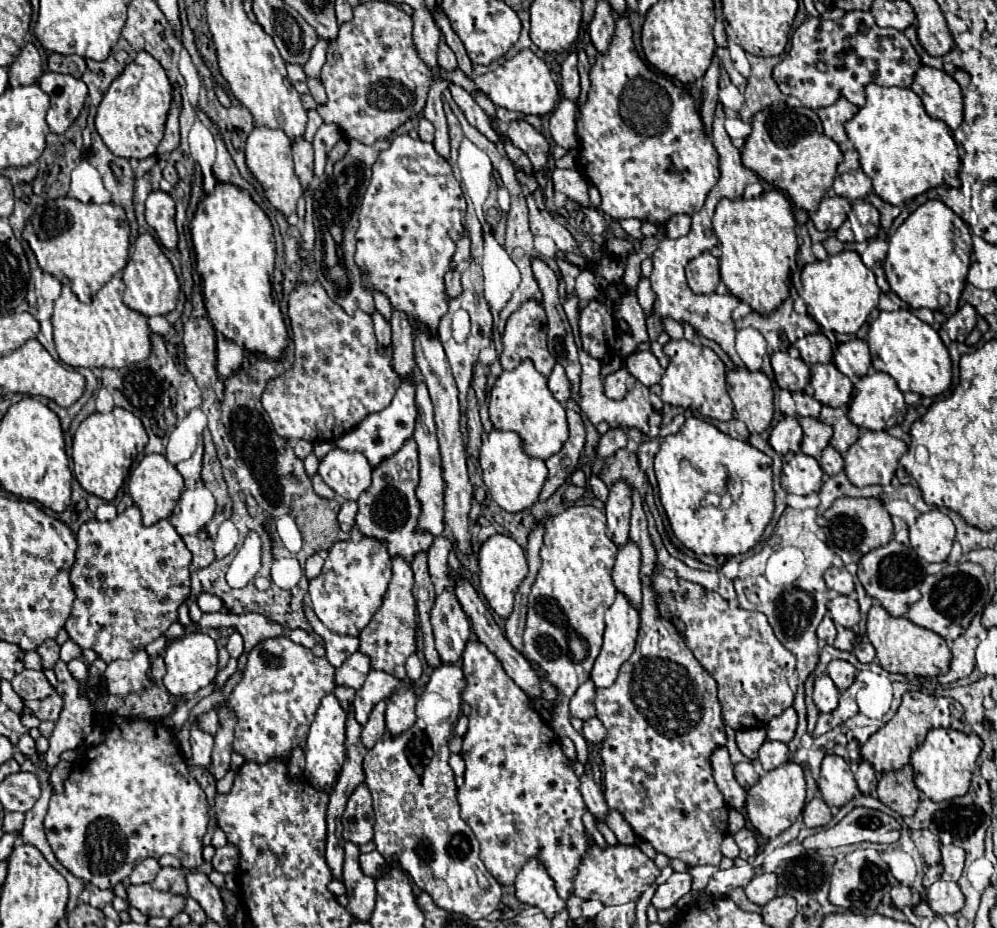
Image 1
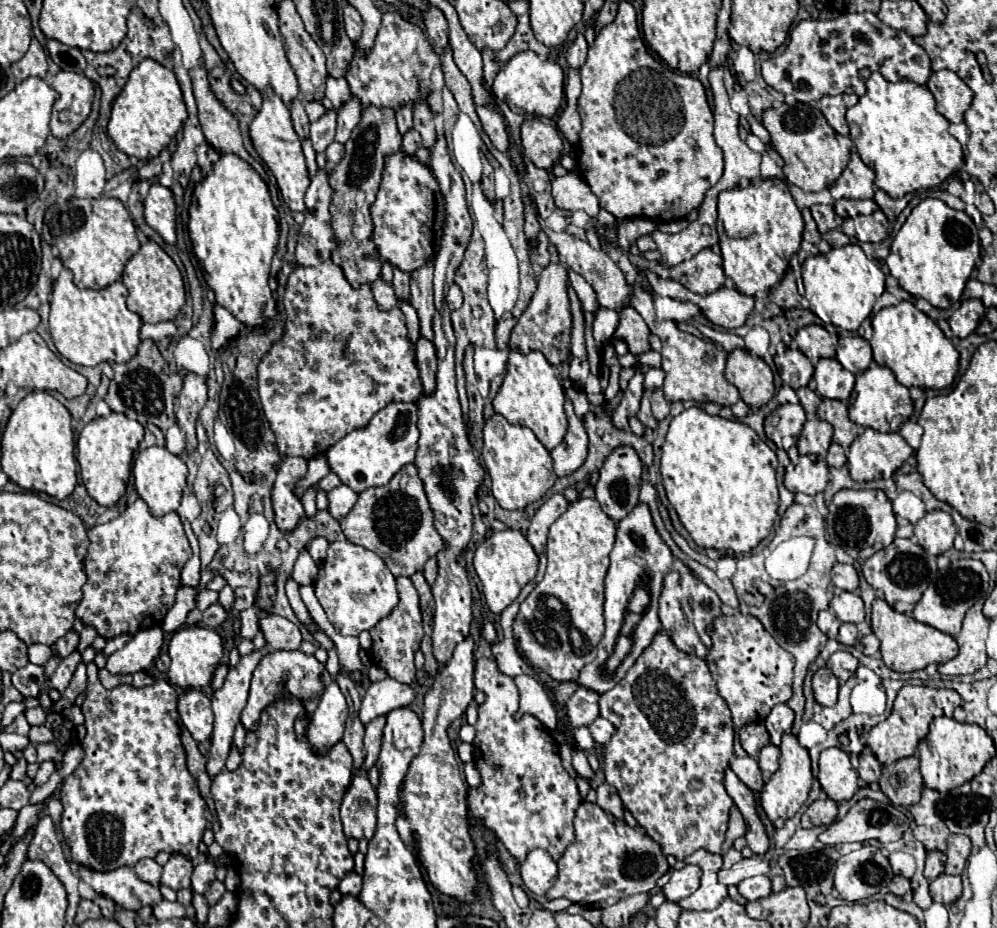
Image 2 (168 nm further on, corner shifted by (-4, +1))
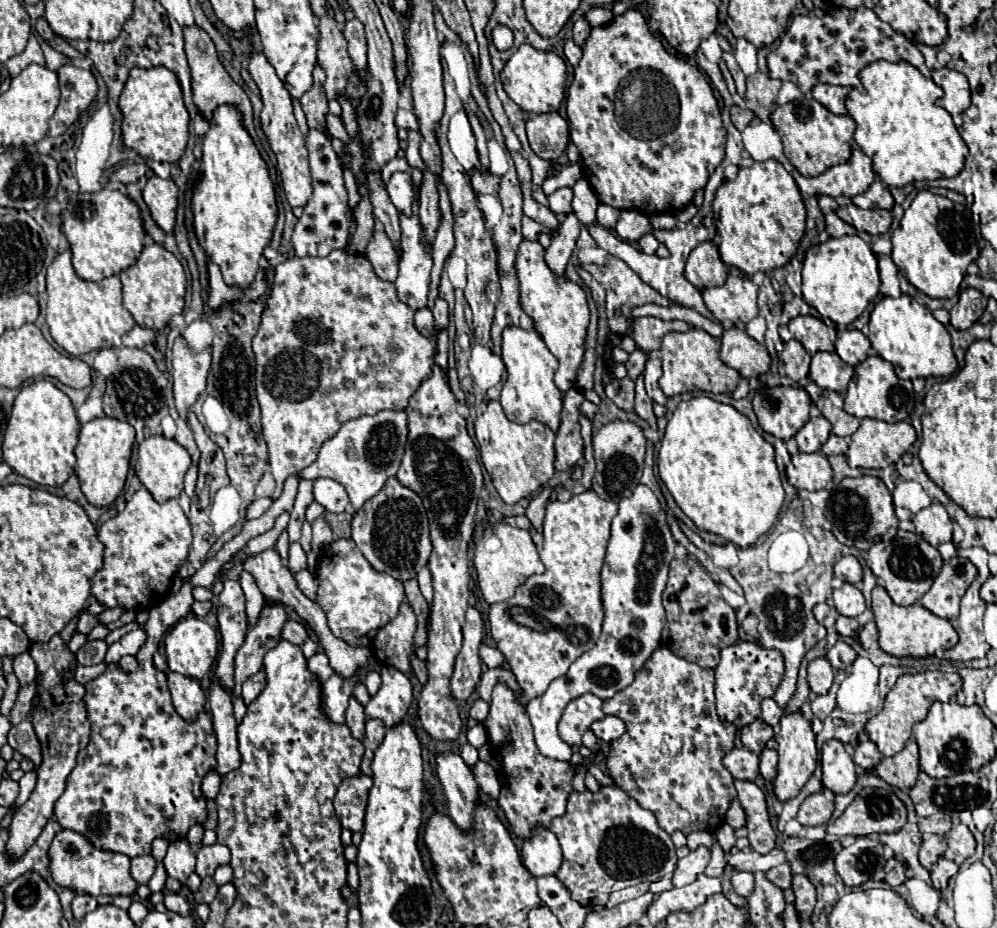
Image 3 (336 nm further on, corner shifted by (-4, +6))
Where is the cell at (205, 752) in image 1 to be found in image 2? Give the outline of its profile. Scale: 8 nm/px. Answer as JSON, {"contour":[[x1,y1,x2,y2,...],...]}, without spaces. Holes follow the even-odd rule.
{"contour":[[184,690,178,696,178,714,184,728,192,734,196,742,208,742,212,736,212,706,200,690]]}

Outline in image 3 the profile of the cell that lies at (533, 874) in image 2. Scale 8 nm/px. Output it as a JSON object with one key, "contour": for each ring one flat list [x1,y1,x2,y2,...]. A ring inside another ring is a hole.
{"contour":[[536,829,532,839,522,845,522,863,534,875,556,875,562,863,562,851,556,835,548,829]]}

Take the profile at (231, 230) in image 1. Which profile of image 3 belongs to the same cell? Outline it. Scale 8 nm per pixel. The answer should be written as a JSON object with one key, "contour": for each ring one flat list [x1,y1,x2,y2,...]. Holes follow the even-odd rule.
{"contour":[[220,105,214,111,202,153,200,179,192,195,194,231,208,259,220,267,224,281,232,289,246,291,254,283,258,261,278,219,274,185,266,163,242,127,236,107]]}

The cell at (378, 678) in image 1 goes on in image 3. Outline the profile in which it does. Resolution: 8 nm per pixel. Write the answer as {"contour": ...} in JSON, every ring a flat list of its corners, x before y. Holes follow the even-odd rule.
{"contour":[[382,667,382,685,374,697,370,697,368,705,364,705,366,717,376,717,392,727,404,719,410,703,412,703,412,683,400,673,396,667]]}

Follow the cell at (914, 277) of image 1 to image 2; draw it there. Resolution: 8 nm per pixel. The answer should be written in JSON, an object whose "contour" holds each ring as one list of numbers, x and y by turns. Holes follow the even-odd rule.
{"contour":[[924,198,894,236,886,264,908,294,926,298,936,308,950,308,960,300,978,258,980,238,972,218,962,210,946,206,938,198]]}

